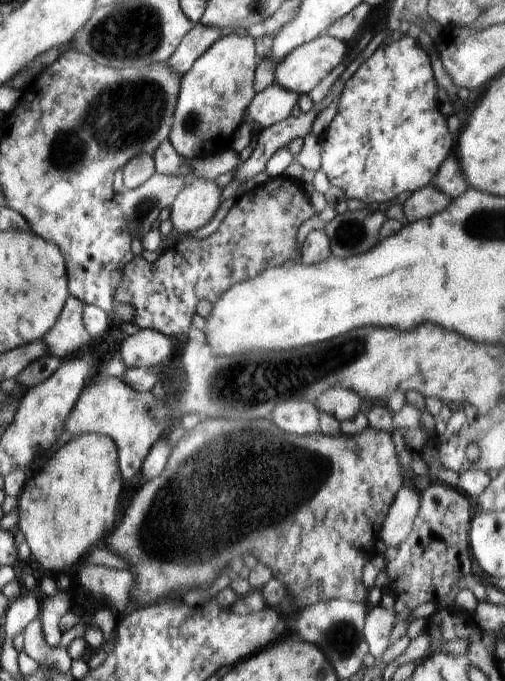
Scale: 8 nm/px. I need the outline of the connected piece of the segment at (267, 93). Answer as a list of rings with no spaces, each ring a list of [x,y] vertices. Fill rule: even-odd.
[[[272,83],[261,92],[256,93],[247,106],[246,122],[256,131],[263,130],[288,118],[292,108],[299,101],[299,94],[284,90],[282,86]]]

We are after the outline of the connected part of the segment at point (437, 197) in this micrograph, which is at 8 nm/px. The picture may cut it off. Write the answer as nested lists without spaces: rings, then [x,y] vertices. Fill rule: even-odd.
[[[429,184],[402,198],[402,209],[405,219],[412,223],[441,213],[450,202],[449,196],[442,194],[433,184]]]

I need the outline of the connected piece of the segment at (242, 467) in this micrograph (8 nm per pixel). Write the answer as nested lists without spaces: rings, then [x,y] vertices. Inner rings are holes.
[[[228,418],[201,419],[196,426],[185,432],[186,434],[172,448],[164,472],[140,488],[140,492],[132,500],[124,520],[120,522],[120,526],[112,532],[112,536],[108,540],[110,548],[118,556],[122,556],[128,564],[132,564],[132,568],[136,570],[136,592],[134,592],[136,605],[156,606],[152,602],[156,602],[156,598],[164,598],[164,594],[168,594],[168,590],[176,590],[176,588],[184,588],[184,586],[192,588],[198,584],[212,585],[221,573],[228,570],[229,564],[234,559],[247,553],[254,555],[262,565],[272,571],[273,577],[287,588],[289,594],[294,595],[296,605],[302,609],[320,601],[328,602],[340,598],[350,602],[367,603],[370,590],[360,580],[360,574],[362,574],[364,564],[378,555],[375,545],[382,540],[382,522],[394,502],[396,493],[403,487],[401,465],[391,434],[384,430],[374,430],[369,426],[356,436],[344,436],[342,433],[336,434],[336,436],[324,436],[320,432],[306,436],[292,436],[292,434],[286,434],[286,432],[278,430],[276,426],[272,426],[270,420],[228,420]],[[196,568],[206,568],[208,576],[204,578],[204,576],[196,574]]]

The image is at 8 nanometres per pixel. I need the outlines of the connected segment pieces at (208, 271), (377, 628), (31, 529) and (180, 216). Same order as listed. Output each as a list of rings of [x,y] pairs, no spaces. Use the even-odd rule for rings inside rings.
[[[284,173],[272,177],[268,182],[237,198],[216,232],[207,238],[177,241],[172,247],[162,251],[153,263],[148,262],[142,255],[134,255],[122,270],[120,286],[115,292],[116,304],[126,304],[134,308],[136,314],[130,322],[139,329],[160,331],[168,337],[186,333],[192,327],[192,318],[196,314],[199,300],[206,299],[214,304],[234,284],[246,282],[264,272],[266,268],[278,268],[284,262],[294,261],[301,256],[301,248],[298,248],[296,242],[298,228],[308,218],[317,214],[308,196],[304,194],[304,185],[303,180],[292,180]]]
[[[379,604],[370,606],[364,624],[364,638],[369,652],[374,656],[376,663],[381,662],[382,653],[389,646],[390,632],[394,628],[396,613],[399,607],[386,610]]]
[[[82,434],[66,442],[40,468],[32,470],[17,497],[19,514],[16,525],[25,536],[26,544],[30,547],[32,557],[55,577],[60,572],[70,571],[70,568],[82,558],[84,552],[104,534],[104,530],[112,530],[116,504],[122,490],[122,478],[116,460],[116,442],[102,434]]]
[[[194,179],[184,186],[174,199],[170,220],[180,234],[192,233],[202,228],[220,206],[220,189],[215,181]]]

